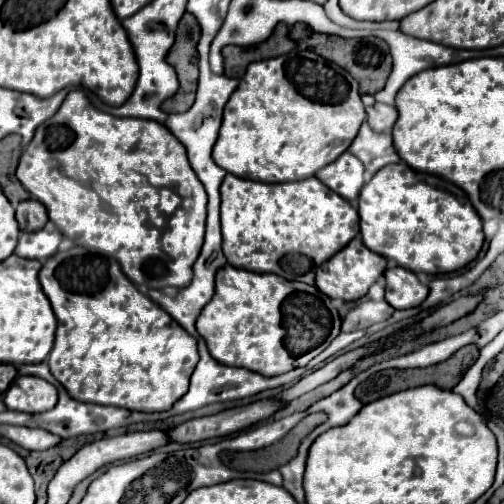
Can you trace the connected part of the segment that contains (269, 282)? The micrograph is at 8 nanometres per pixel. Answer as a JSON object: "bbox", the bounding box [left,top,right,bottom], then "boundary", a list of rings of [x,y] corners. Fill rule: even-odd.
{"bbox":[196,264,314,376],"boundary":[[[230,264],[220,268],[216,272],[216,292],[196,320],[196,330],[206,340],[212,358],[226,366],[240,366],[264,376],[280,376],[298,366],[306,366],[314,358],[312,352],[294,358],[282,344],[286,332],[282,328],[280,304],[290,292],[290,282],[276,274],[238,270]]]}

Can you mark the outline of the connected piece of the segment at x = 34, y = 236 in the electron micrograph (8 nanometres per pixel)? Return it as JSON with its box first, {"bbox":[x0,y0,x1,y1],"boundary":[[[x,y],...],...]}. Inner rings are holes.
{"bbox":[14,228,62,260],"boundary":[[[44,228],[44,230],[38,230],[38,232],[22,234],[14,252],[22,258],[46,260],[46,258],[50,258],[52,254],[58,252],[60,240],[62,240],[62,234],[58,230]]]}

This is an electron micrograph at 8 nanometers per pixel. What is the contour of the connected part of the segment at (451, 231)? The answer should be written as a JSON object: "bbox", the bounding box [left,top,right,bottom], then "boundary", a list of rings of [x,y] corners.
{"bbox":[358,164,484,274],"boundary":[[[390,164],[372,176],[372,180],[362,188],[358,200],[360,214],[360,234],[362,242],[368,250],[382,254],[384,258],[394,260],[398,266],[408,268],[410,272],[426,272],[426,274],[448,274],[462,270],[482,250],[484,232],[482,220],[472,208],[468,196],[448,180],[436,178],[432,174],[416,172],[406,164]]]}

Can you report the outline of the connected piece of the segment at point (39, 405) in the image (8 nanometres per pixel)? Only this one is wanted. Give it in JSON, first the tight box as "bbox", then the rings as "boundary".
{"bbox":[4,376,56,414],"boundary":[[[18,376],[4,394],[4,404],[8,410],[30,414],[52,410],[56,400],[56,388],[36,376]]]}

